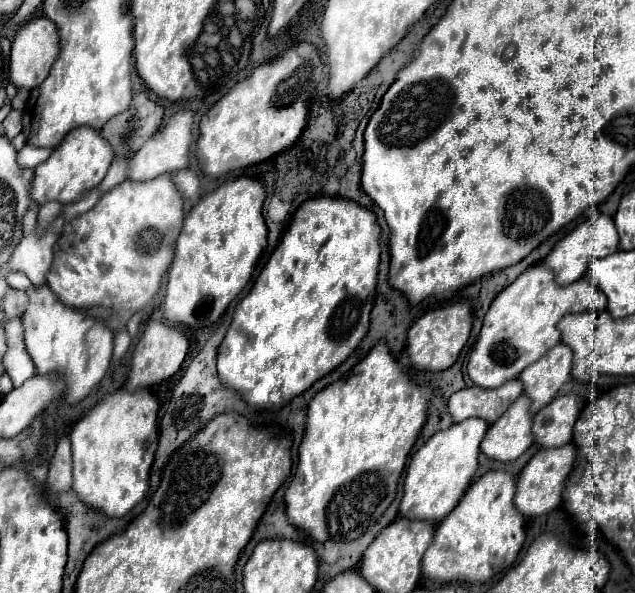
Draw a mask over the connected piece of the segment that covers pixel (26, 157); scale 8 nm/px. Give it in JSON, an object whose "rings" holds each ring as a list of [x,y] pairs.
{"rings":[[[24,145],[22,151],[18,151],[18,167],[24,169],[24,167],[36,167],[40,165],[48,155],[52,153],[52,149],[44,149],[44,147],[34,147],[34,145]]]}

